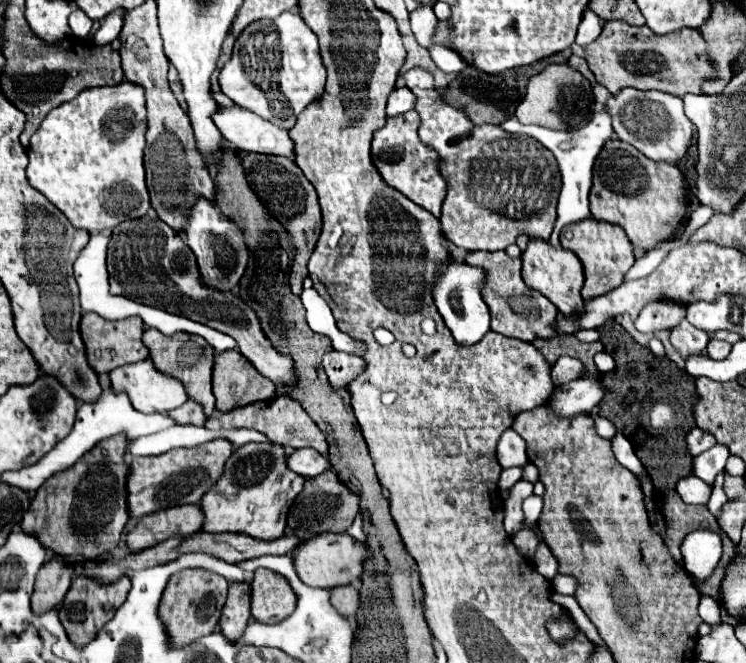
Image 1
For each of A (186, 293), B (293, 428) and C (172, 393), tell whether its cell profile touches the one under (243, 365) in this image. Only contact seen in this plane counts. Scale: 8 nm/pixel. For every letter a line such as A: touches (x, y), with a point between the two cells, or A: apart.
A: touches (256, 369)
B: touches (244, 405)
C: apart

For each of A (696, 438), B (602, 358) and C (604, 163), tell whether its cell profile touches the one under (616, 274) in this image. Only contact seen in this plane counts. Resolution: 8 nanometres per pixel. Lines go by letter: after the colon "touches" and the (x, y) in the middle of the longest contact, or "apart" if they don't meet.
A: apart
B: apart
C: touches (618, 226)

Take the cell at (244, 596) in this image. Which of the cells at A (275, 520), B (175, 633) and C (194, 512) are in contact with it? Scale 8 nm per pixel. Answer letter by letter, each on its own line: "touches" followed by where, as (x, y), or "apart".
A: apart
B: touches (222, 606)
C: apart

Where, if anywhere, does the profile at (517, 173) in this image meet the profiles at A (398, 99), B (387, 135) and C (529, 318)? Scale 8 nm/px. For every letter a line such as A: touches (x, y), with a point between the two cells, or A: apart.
A: touches (411, 91)
B: touches (439, 159)
C: touches (487, 250)

